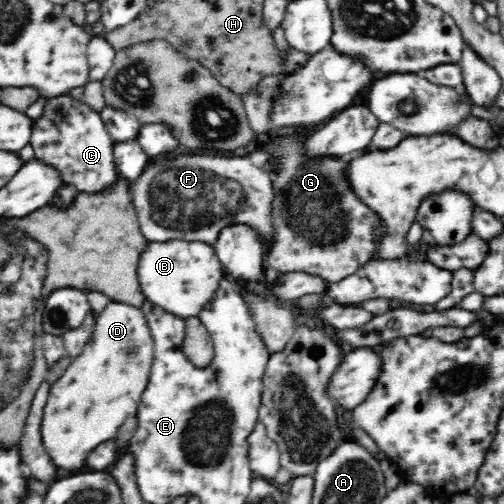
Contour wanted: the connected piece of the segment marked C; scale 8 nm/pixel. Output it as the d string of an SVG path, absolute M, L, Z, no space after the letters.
M68 94L53 97L47 101L41 116L33 121L29 143L32 145L36 160L52 166L60 174L65 185L73 185L79 192L98 194L104 190L112 190L120 180L113 154L115 142L106 130L100 113Z

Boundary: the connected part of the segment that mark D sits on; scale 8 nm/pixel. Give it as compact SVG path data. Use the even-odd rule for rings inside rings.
M110 301L106 310L97 316L94 332L82 352L73 358L62 376L51 384L42 412L40 431L44 453L61 475L84 472L90 452L98 445L115 439L122 423L132 412L137 412L142 393L148 384L155 353L154 339L146 320L141 308L121 301Z

